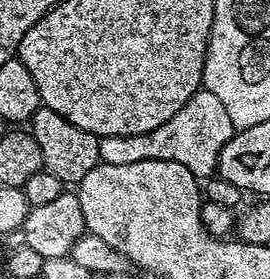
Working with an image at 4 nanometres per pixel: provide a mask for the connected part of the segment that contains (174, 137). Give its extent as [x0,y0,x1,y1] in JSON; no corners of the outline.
[98,88,235,180]

